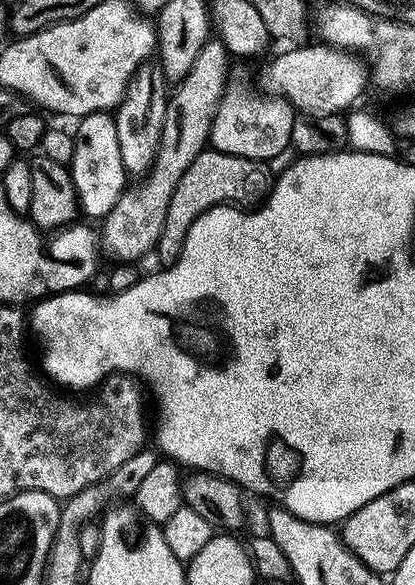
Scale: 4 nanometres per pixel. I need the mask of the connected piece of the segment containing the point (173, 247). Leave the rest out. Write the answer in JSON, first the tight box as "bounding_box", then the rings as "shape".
{"bounding_box":[157,147,259,267],"shape":[[[207,147],[201,152],[189,169],[182,175],[181,181],[173,190],[173,197],[169,201],[168,211],[165,214],[165,223],[161,228],[161,235],[157,246],[159,253],[159,265],[166,267],[181,255],[181,247],[185,243],[185,235],[189,235],[189,227],[205,211],[209,211],[215,205],[239,203],[239,200],[250,191],[258,179],[259,173],[256,162],[249,159],[241,159],[237,155],[222,153],[216,149]]]}

